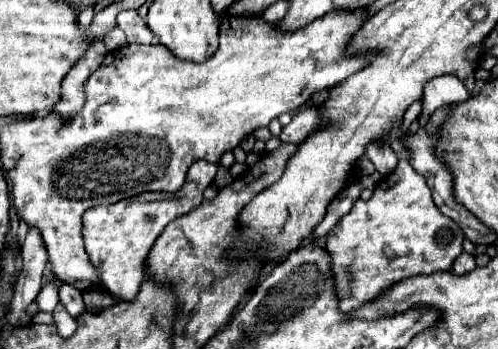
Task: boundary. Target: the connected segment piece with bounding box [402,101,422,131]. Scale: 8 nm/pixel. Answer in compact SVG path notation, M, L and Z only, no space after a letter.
M416 101L413 103L409 109L405 112L403 116L403 125L402 129L405 131L409 131L409 127L411 127L411 123L419 116L422 111L422 102Z

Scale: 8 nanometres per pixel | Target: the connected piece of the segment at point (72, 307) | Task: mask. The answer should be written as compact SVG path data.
M61 285L59 289L59 303L67 309L67 313L71 313L71 317L79 317L83 313L83 297L79 291L71 289L69 285Z

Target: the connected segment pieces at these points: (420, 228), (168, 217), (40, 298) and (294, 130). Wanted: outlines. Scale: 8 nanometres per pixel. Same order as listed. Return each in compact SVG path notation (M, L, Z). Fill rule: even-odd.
M399 161L397 169L383 177L383 187L375 187L369 201L357 199L353 209L341 217L341 221L327 233L325 251L331 257L331 271L335 277L335 289L339 297L339 309L343 313L349 313L363 305L365 301L375 299L383 289L391 287L393 283L415 277L415 275L429 275L435 271L449 271L453 261L463 253L463 233L455 221L439 213L431 199L431 189L425 183L425 177L419 175L409 161Z
M195 161L195 165L191 165L189 173L187 173L185 185L177 191L177 193L168 192L145 192L134 196L133 198L121 200L110 205L96 205L87 209L83 213L83 241L85 241L85 251L91 259L91 263L97 267L99 271L99 285L105 287L109 291L109 295L121 299L121 301L131 301L135 299L139 285L145 279L145 265L143 259L147 257L149 249L153 247L153 243L157 241L157 237L163 233L163 229L181 215L187 215L189 211L193 211L195 207L201 205L203 201L203 191L207 185L213 183L217 173L217 165L209 163L209 161Z
M55 281L47 283L47 285L41 289L41 293L37 295L35 301L37 301L37 305L39 305L39 311L51 313L51 311L55 309L55 305L57 305L57 285L55 285Z
M317 105L315 107L307 107L307 109L299 111L287 127L283 127L279 139L283 143L295 143L295 145L299 145L299 143L303 143L303 139L307 139L309 133L313 133L315 129L319 129L321 123L323 123L323 119L321 119L319 107Z

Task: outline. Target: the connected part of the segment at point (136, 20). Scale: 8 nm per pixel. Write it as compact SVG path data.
M135 9L119 13L117 25L127 35L127 43L143 43L143 45L151 45L153 43L151 29L147 29L145 21L139 17L139 13Z

